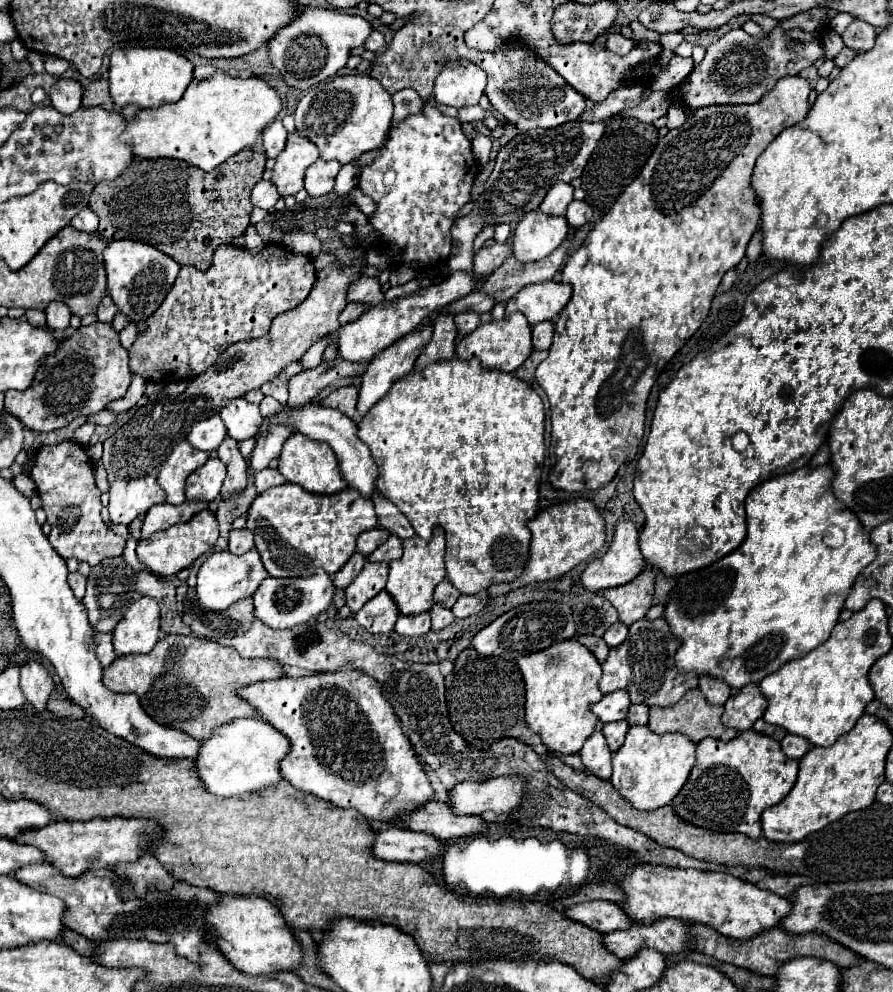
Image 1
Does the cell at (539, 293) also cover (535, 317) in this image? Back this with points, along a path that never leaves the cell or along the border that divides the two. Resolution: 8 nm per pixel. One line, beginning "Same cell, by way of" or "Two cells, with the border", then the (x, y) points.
Same cell, by way of (532, 300)

